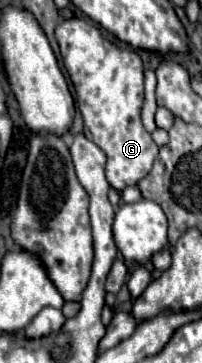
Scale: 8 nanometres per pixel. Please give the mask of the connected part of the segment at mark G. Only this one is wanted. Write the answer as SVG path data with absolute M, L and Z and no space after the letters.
M78 17L62 21L56 27L56 39L60 45L64 67L76 91L76 103L84 121L84 135L106 153L106 179L110 187L122 191L128 185L136 185L152 169L152 163L158 157L158 145L152 141L150 133L140 121L140 109L144 101L144 67L140 55L132 49L118 47L116 43L106 39L96 25Z

